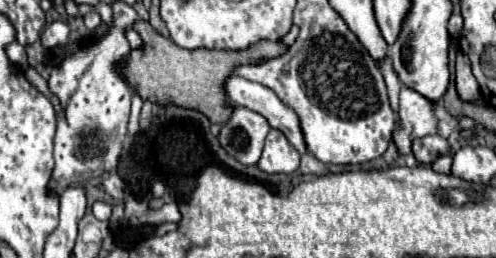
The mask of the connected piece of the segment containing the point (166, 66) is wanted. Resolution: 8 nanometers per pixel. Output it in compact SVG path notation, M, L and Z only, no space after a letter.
M143 20L137 22L137 34L143 38L145 48L133 48L131 56L119 64L121 78L131 86L131 90L137 90L143 100L151 100L159 106L175 104L179 108L197 110L205 114L211 124L225 122L227 100L223 94L223 82L237 64L259 64L265 58L273 58L287 50L285 44L271 40L261 40L245 50L187 50L155 32L153 26Z

